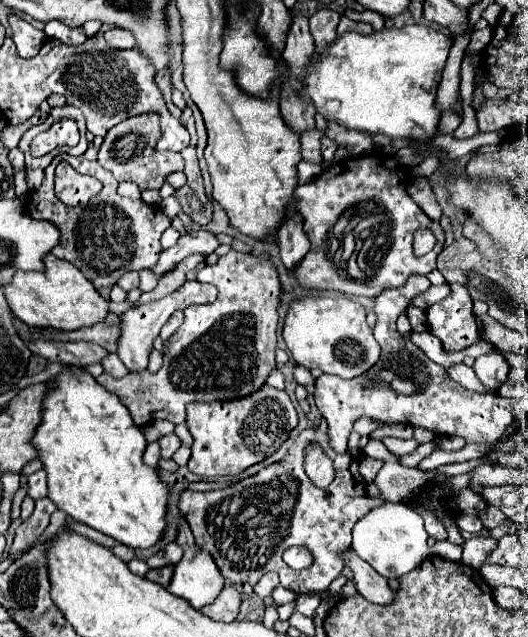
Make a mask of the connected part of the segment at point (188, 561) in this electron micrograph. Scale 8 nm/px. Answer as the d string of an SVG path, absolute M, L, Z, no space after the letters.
M188 524L182 526L176 542L184 548L184 556L174 570L168 590L174 596L188 600L196 610L202 610L218 598L224 588L224 576L214 558L196 546Z

